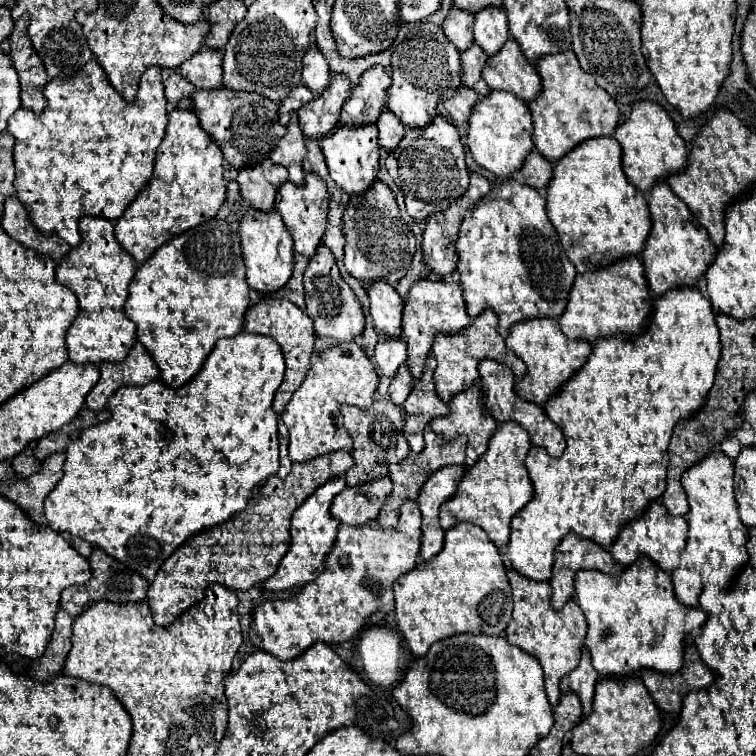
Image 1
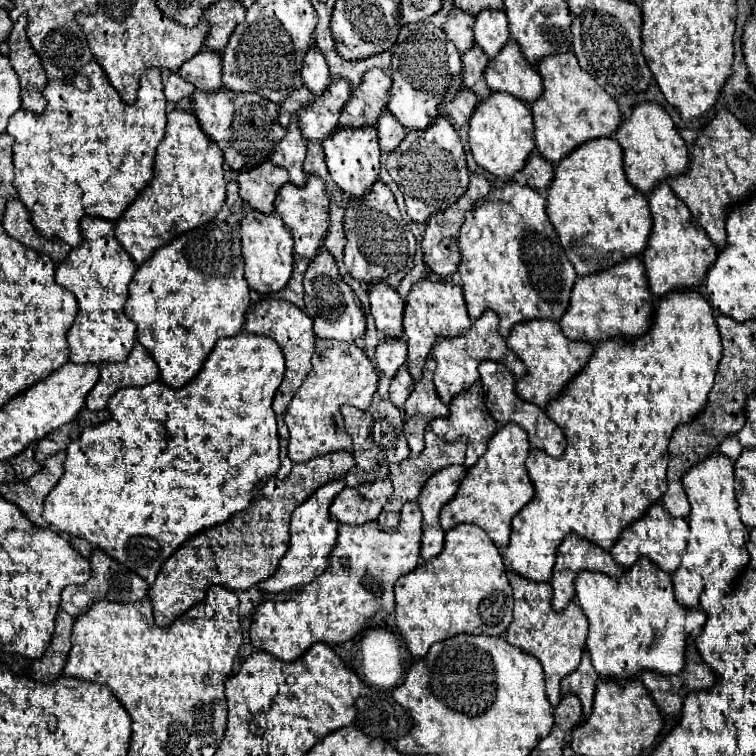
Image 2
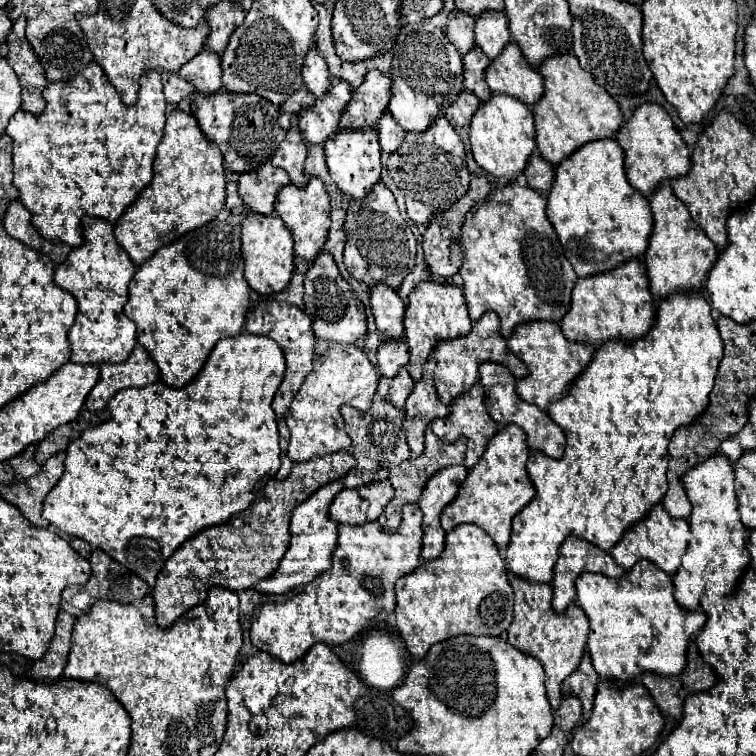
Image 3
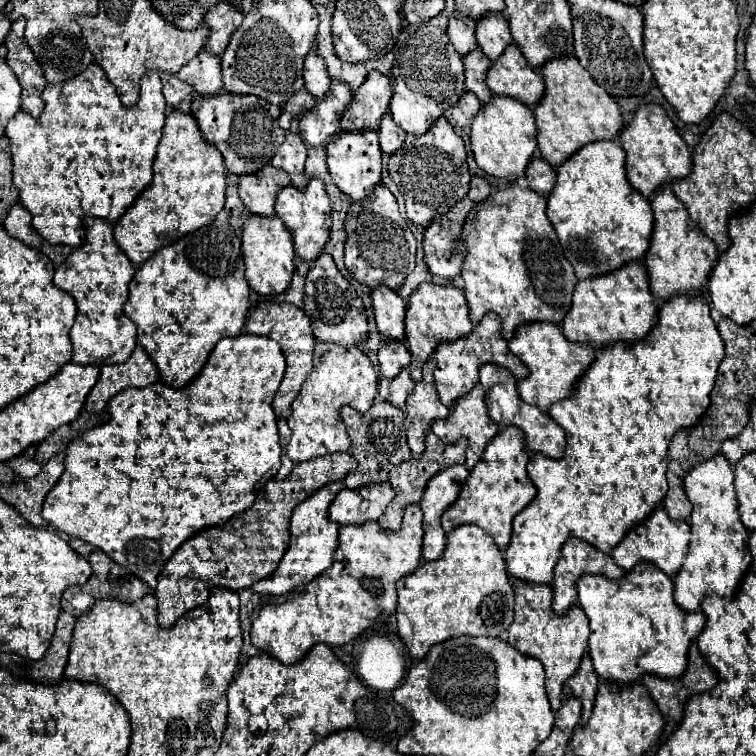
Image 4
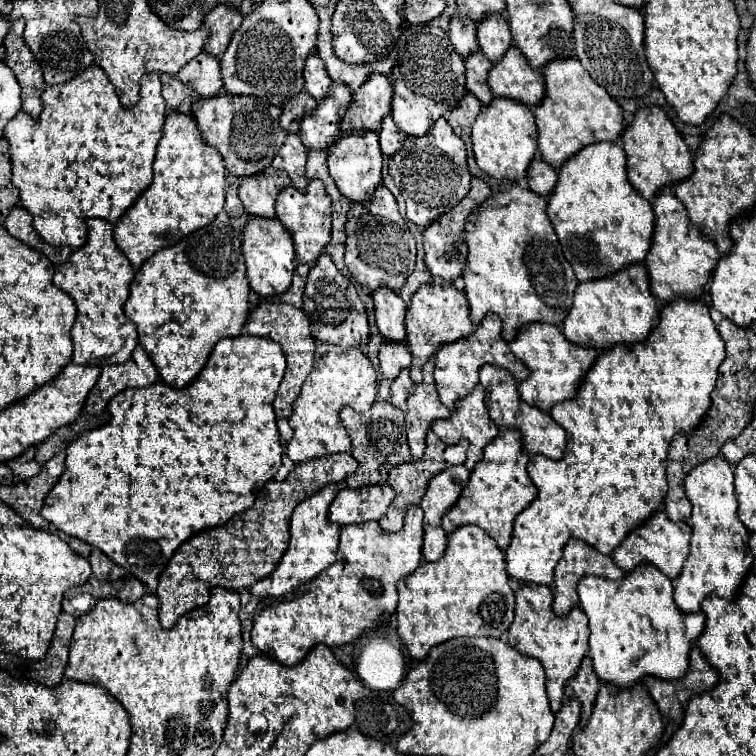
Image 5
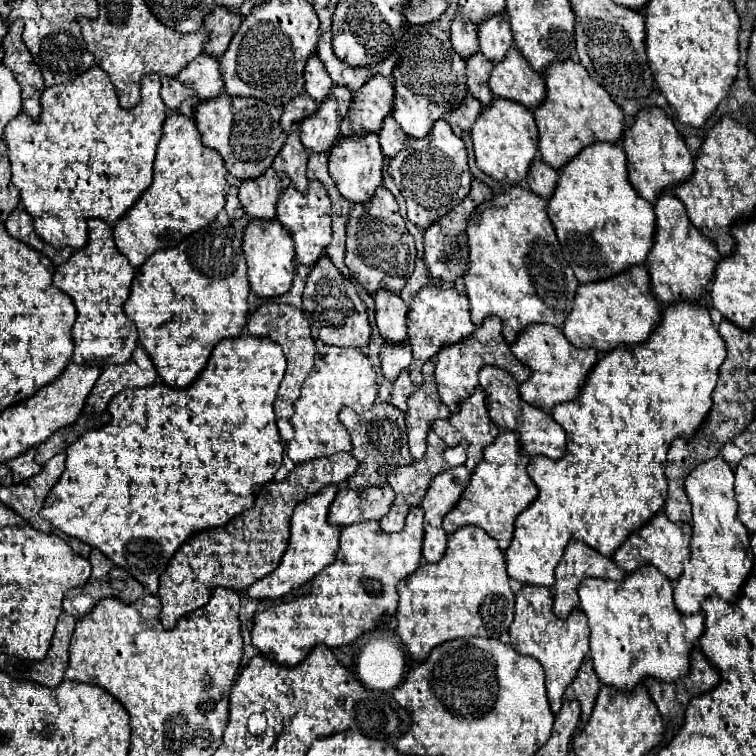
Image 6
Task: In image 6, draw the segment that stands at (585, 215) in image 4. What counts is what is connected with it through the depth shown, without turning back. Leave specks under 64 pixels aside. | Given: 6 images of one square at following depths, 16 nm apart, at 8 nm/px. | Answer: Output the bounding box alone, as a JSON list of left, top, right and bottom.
[548,142,656,284]

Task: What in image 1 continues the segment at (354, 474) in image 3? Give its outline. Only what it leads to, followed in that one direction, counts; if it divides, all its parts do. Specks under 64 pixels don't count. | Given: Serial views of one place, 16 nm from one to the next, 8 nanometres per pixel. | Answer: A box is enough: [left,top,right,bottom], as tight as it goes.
[342,400,410,486]

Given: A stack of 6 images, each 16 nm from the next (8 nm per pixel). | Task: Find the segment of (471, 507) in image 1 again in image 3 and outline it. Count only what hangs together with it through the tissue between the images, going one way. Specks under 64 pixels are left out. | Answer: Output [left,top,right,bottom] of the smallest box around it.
[442,426,536,552]

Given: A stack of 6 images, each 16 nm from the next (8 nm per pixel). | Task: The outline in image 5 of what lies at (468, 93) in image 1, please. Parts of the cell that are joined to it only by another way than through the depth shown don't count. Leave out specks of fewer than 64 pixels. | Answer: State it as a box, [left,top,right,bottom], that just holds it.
[446,94,482,130]

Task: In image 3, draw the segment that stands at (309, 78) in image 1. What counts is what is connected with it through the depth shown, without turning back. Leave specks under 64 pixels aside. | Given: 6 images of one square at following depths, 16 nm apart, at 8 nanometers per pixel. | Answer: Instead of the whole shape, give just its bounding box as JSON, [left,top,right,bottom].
[302,50,330,96]

